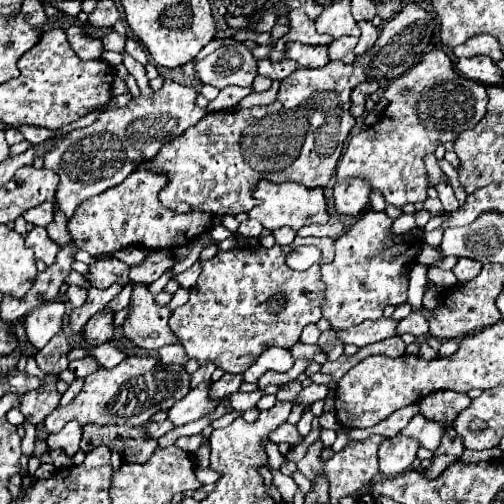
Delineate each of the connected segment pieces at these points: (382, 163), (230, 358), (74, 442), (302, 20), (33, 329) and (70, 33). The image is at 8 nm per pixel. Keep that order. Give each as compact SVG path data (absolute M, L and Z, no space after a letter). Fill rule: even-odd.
M430 50L414 68L392 80L384 96L390 102L388 108L374 126L350 138L338 160L336 178L364 178L384 194L388 204L402 208L406 202L416 204L428 198L424 156L476 126L486 114L488 94L484 84L456 74L452 60L442 50Z
M296 238L292 246L240 246L232 248L230 252L220 252L216 258L202 262L202 272L194 288L190 288L190 300L176 308L170 316L170 328L176 334L178 342L184 346L186 354L190 358L196 358L200 364L206 364L210 360L216 362L216 366L224 372L238 374L246 372L262 354L266 346L280 346L280 348L292 348L308 324L316 324L320 320L320 302L322 302L322 288L320 282L320 268L326 262L332 262L334 258L334 240L332 238ZM302 244L314 244L322 250L322 260L310 266L304 272L296 272L288 268L286 254L292 248L298 248Z
M68 422L60 432L48 434L46 442L50 450L62 448L68 456L74 456L80 450L80 438L82 438L82 426L78 422Z
M300 8L290 10L290 12L288 12L288 20L290 20L290 34L286 34L284 38L278 40L278 44L276 44L278 50L284 50L284 46L286 46L288 42L322 44L322 46L328 46L328 44L332 42L332 38L322 36L322 34L316 32L314 22L304 14L304 10L300 10Z
M46 302L24 318L24 328L28 340L40 350L44 348L52 336L62 330L66 306L62 302Z
M68 26L66 30L66 38L74 50L74 54L80 56L80 60L92 60L92 58L100 58L102 56L102 42L100 40L94 40L94 38L86 38L82 36L82 28L80 26Z

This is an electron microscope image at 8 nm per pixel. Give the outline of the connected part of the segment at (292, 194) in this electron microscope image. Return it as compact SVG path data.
M260 180L254 188L254 198L258 204L248 212L250 218L256 218L266 230L276 232L282 226L290 226L294 230L308 226L308 224L326 224L328 222L328 212L326 212L326 198L322 188L306 188L300 184L284 182L284 184L274 184L268 180Z

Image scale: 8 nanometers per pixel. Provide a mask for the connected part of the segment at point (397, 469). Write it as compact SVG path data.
M396 436L392 440L384 440L384 444L380 444L380 450L376 454L380 462L380 474L392 478L406 472L416 460L418 448L420 442L408 436Z

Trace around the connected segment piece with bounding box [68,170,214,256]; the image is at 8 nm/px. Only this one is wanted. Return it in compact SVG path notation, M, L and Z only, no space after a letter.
M134 170L120 186L106 190L76 208L76 214L68 220L68 230L78 250L86 250L90 256L114 254L126 246L146 248L146 250L168 250L178 246L188 246L214 224L212 214L186 212L178 214L160 206L158 192L168 184L166 174L156 174L156 170Z

